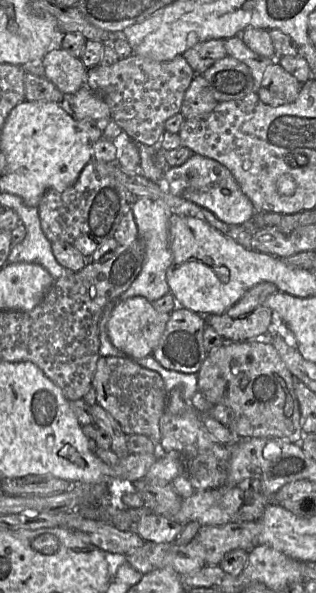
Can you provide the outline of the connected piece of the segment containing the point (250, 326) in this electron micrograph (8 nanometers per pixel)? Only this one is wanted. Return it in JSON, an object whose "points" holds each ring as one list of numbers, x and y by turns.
{"points":[[260,283,248,290,243,297,221,315,205,315,206,325,212,327,225,342,255,340,259,335,268,332,272,322,272,309,265,306,265,299,278,292,274,283]]}

